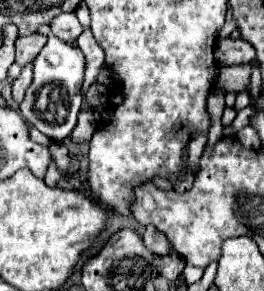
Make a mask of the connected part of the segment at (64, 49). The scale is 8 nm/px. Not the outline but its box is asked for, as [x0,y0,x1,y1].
[18,25,86,142]

